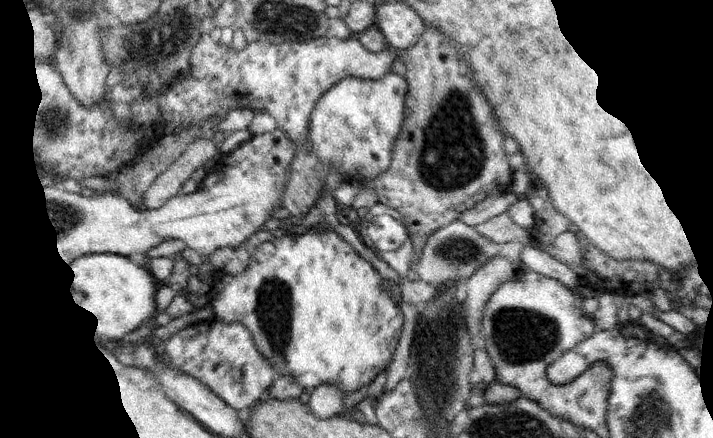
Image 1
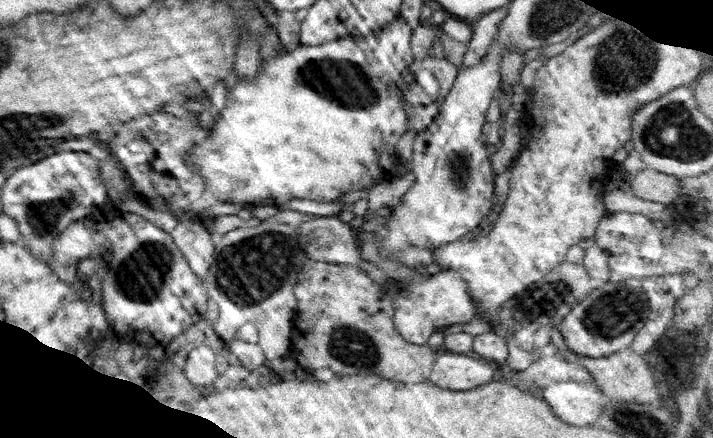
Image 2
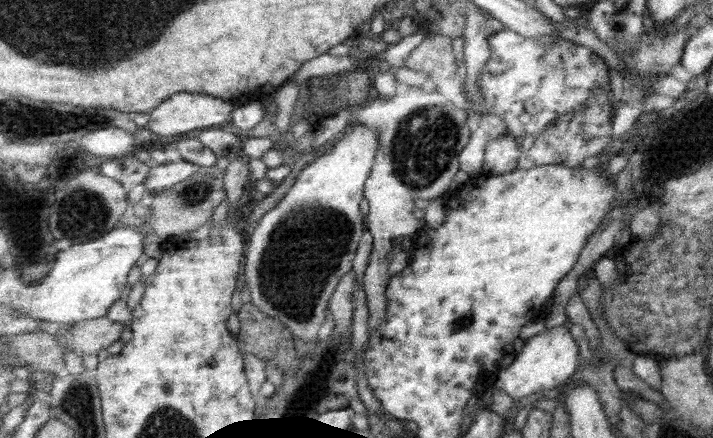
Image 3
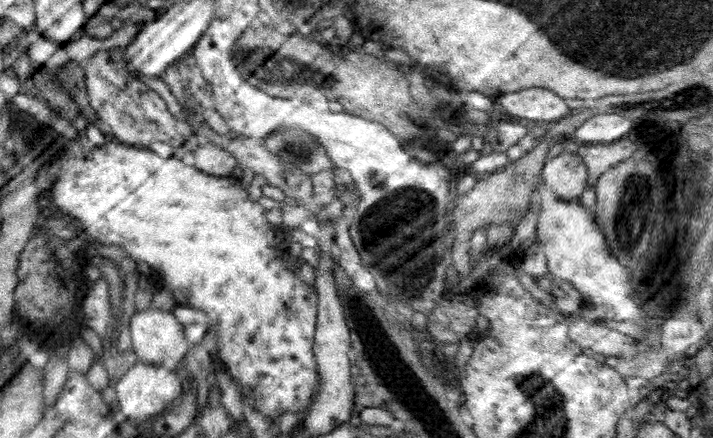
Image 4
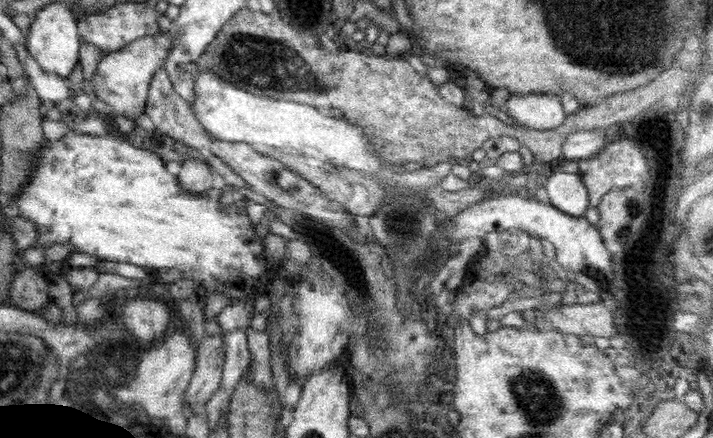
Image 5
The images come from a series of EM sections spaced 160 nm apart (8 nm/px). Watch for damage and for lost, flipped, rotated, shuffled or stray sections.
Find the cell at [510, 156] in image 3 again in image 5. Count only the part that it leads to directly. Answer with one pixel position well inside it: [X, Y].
[195, 177]

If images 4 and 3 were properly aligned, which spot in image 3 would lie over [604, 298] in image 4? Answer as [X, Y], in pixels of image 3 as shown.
[99, 276]

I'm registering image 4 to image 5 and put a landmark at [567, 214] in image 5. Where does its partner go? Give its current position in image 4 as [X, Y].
[570, 210]

